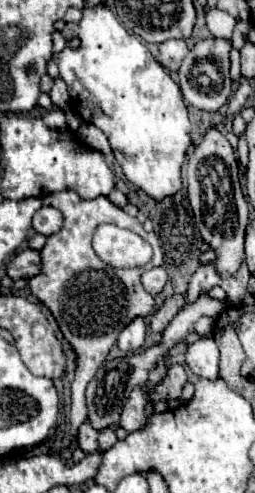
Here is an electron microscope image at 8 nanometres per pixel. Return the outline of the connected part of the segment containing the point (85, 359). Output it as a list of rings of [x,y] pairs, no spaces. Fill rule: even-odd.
[[[58,192],[58,194],[48,194],[42,198],[44,206],[58,208],[64,216],[64,224],[58,230],[58,234],[48,236],[46,246],[40,250],[42,256],[42,270],[40,274],[30,278],[30,290],[32,294],[38,296],[54,314],[62,334],[66,340],[72,344],[72,348],[78,354],[78,370],[76,378],[72,382],[72,412],[70,412],[70,426],[72,426],[72,438],[76,438],[78,426],[86,420],[86,386],[94,378],[96,370],[102,366],[108,350],[116,344],[118,334],[124,326],[128,326],[136,316],[150,316],[154,312],[154,298],[142,288],[140,276],[144,270],[162,266],[162,250],[158,236],[146,234],[142,224],[128,216],[122,208],[112,204],[106,196],[94,198],[90,202],[82,202],[78,194],[74,192]],[[98,224],[116,224],[120,228],[132,230],[140,234],[146,242],[152,244],[154,248],[154,258],[142,266],[142,268],[132,268],[132,270],[120,270],[120,268],[110,268],[92,250],[92,234]]]

